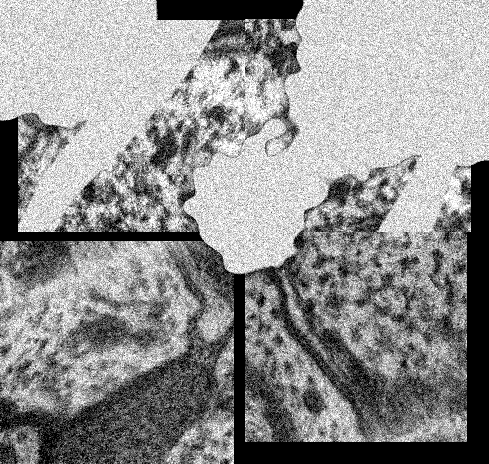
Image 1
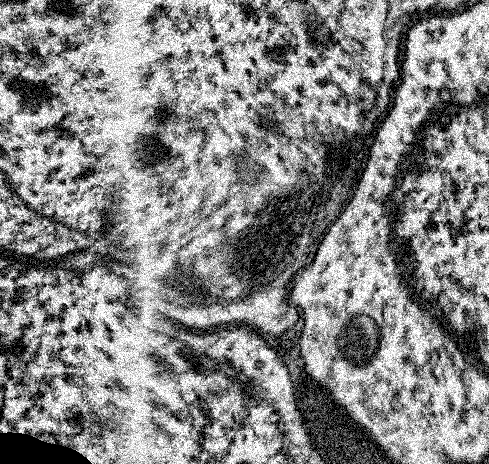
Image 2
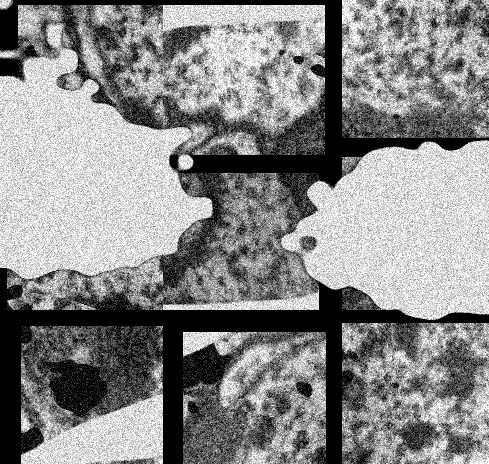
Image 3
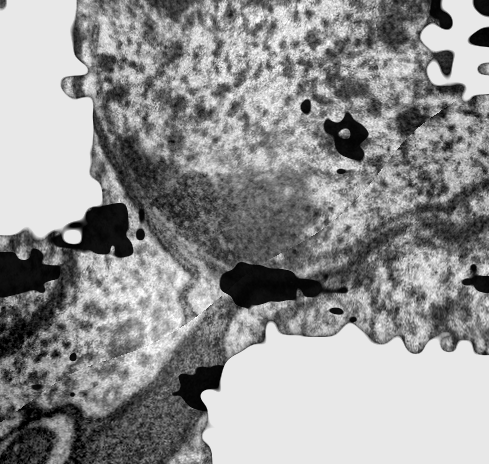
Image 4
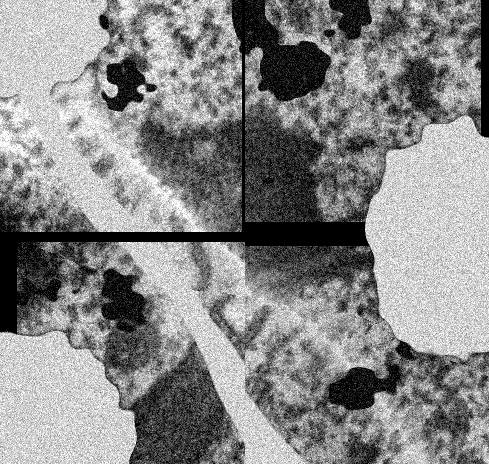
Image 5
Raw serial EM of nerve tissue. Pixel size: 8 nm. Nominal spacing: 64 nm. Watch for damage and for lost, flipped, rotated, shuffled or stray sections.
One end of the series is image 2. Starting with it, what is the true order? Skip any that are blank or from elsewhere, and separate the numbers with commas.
2, 4, 3, 1, 5

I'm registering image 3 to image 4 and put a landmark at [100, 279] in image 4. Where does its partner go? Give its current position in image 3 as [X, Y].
[245, 249]

